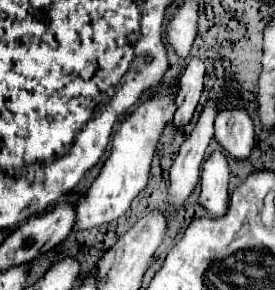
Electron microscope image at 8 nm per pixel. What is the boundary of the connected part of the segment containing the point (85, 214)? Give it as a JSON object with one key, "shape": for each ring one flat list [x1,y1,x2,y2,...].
{"shape":[[179,78,175,80,175,88,167,96,151,96,121,124,119,132,113,138,111,154,103,162,99,176,93,180,91,188,83,196,79,196,77,204,75,204,77,216,75,216,73,232,81,232,87,228,117,220,119,216,123,216,129,210,133,198,147,186,149,164,155,154,159,134,171,122,173,112,175,112,173,100,175,100,175,92,177,92,177,82,179,82]]}

